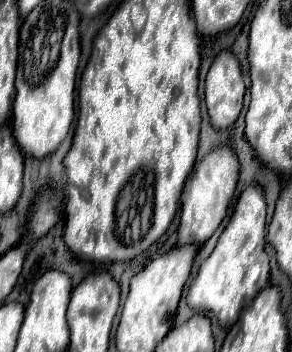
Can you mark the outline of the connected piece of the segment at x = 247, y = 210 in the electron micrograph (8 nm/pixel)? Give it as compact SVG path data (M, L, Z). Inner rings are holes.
M248 185L234 207L228 227L222 231L216 249L202 263L198 277L194 277L188 289L188 305L192 309L212 311L220 327L232 327L242 309L246 309L260 289L268 285L270 259L264 251L266 245L266 199L260 185Z

